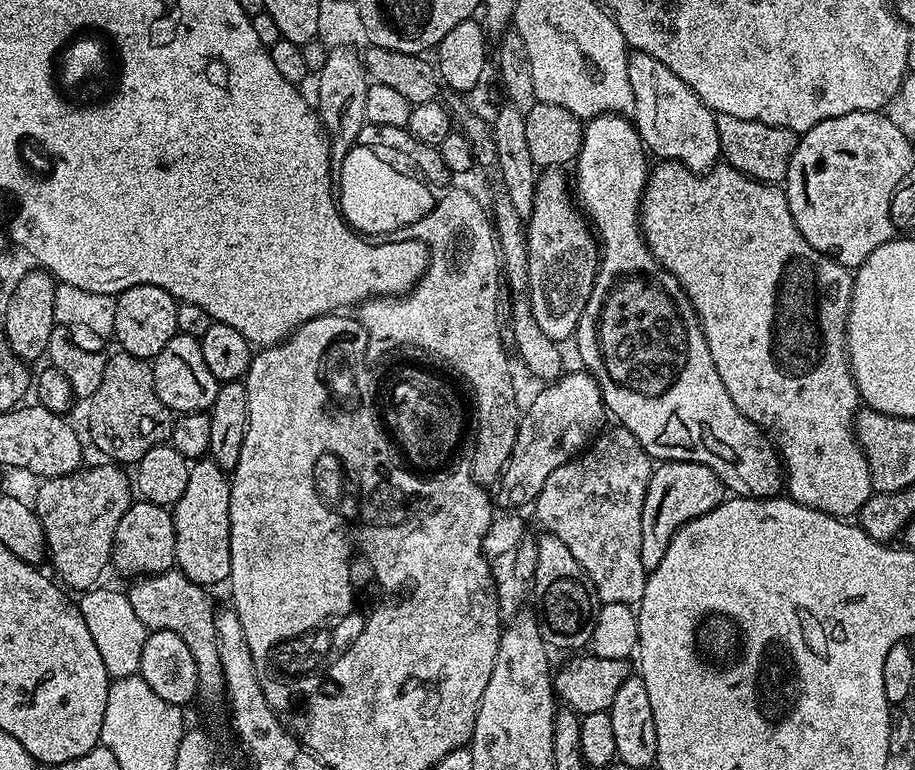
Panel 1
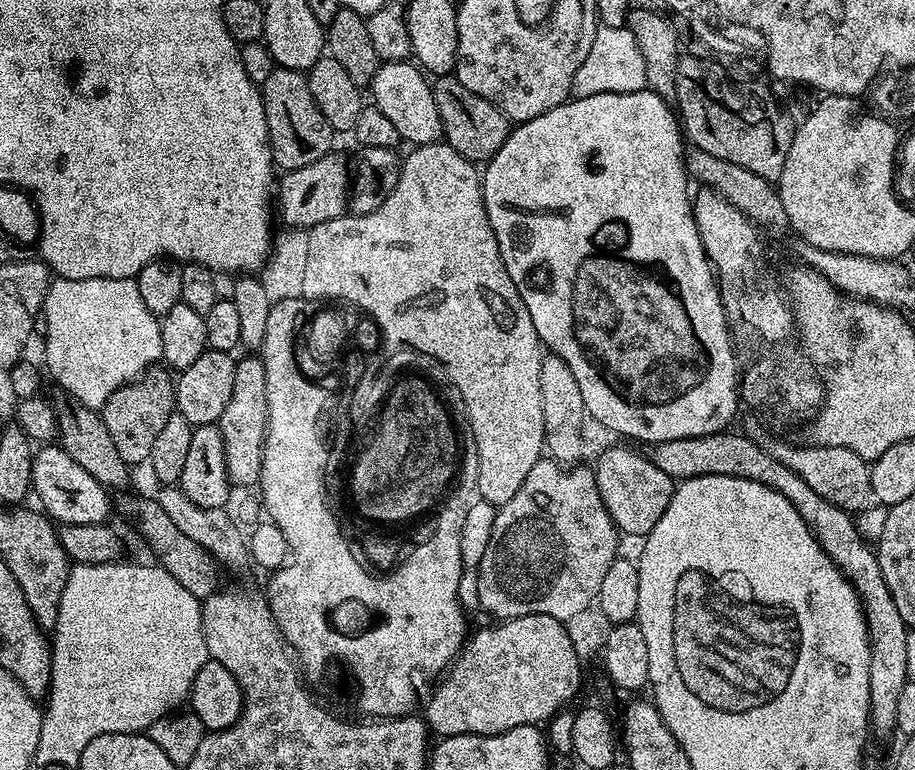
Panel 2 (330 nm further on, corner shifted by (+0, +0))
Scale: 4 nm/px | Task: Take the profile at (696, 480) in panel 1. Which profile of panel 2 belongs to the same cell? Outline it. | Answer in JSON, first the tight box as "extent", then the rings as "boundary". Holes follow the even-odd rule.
{"extent":[594,448,674,538],"boundary":[[[608,448],[594,463],[598,494],[602,494],[602,502],[615,522],[617,529],[628,536],[643,538],[654,526],[658,526],[658,518],[666,514],[666,506],[670,506],[670,498],[674,491],[674,481],[654,462],[650,462],[643,451],[635,452],[632,448]]]}

